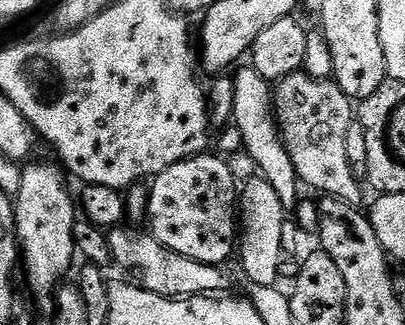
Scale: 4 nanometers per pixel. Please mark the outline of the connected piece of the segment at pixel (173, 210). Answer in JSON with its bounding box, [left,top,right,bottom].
[146,156,240,267]

